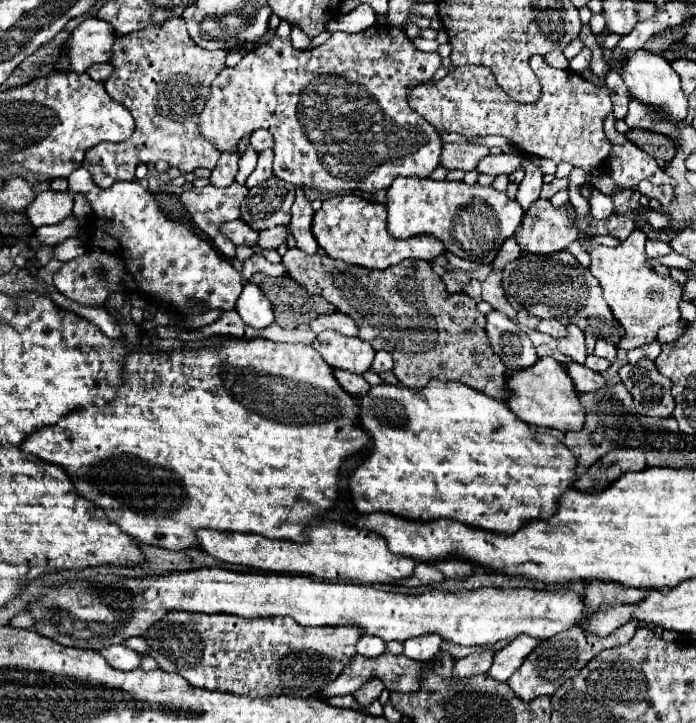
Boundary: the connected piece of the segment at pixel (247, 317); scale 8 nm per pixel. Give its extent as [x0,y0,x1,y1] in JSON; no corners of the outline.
[234,282,274,328]

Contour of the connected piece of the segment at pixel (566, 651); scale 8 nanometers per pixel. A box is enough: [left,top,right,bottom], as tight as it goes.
[508,620,638,702]

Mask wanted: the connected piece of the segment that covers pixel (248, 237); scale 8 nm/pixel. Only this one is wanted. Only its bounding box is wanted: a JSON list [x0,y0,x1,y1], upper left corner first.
[222,220,260,246]

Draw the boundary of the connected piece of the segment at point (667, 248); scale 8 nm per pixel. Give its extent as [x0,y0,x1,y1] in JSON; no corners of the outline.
[646,240,672,258]

